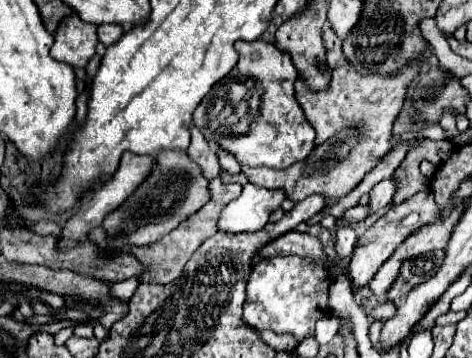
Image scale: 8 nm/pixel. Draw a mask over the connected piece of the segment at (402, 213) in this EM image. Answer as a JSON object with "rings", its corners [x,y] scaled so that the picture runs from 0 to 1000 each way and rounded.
{"rings":[[[883,536],[875,553],[858,559],[854,570],[845,575],[833,575],[816,603],[807,603],[752,682],[752,698],[748,698],[748,715],[744,715],[744,732],[739,732],[739,777],[744,777],[744,793],[748,793],[748,810],[752,804],[765,804],[765,799],[778,799],[782,782],[799,765],[799,754],[807,749],[807,737],[837,704],[837,693],[867,659],[875,654],[883,637],[900,631],[900,626],[913,626],[926,615],[926,575],[913,553],[913,536]]]}

